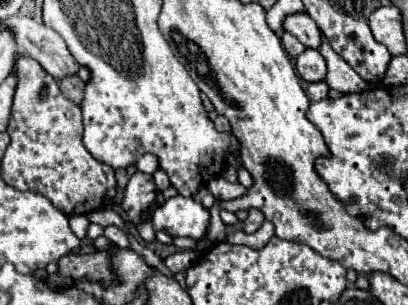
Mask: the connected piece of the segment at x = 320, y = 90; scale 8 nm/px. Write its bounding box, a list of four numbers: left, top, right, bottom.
[306,82,330,102]

